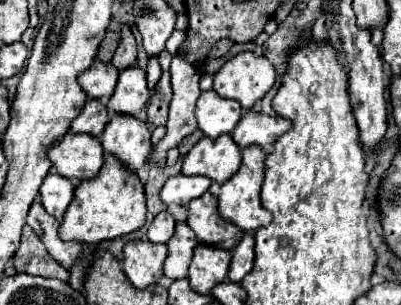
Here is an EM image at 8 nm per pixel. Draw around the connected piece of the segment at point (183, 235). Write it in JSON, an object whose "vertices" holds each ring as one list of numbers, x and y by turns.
{"vertices":[[185,221,177,223,175,235,173,239,169,239,167,247,169,247,169,257,165,261,165,275,171,279,187,277,187,269,191,263,193,249,197,247,197,239]]}

